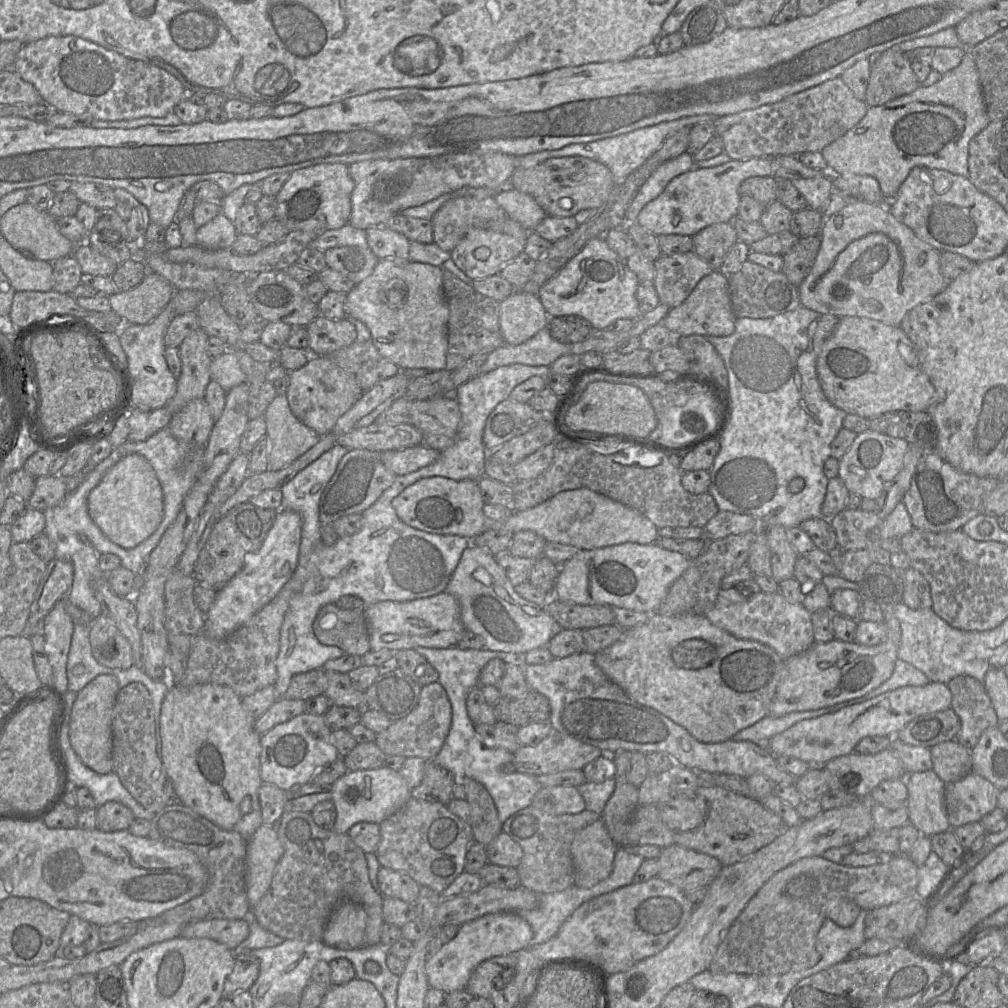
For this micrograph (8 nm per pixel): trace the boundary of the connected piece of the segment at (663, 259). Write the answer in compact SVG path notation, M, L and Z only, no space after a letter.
M695 252L661 255L654 261L654 287L660 303L674 308L682 304L713 267Z

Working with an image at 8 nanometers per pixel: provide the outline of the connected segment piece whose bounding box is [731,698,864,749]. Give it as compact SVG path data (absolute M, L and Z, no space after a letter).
M855 698L817 710L792 712L782 717L766 716L752 726L739 731L731 739L734 741L750 741L767 749L768 743L772 737L782 733L797 722L817 718L825 714L835 713L847 706L862 702L864 702L864 699Z

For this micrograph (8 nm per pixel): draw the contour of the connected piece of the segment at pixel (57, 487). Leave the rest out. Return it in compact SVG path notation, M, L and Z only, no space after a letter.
M48 474L36 477L34 492L27 502L27 506L44 511L62 503L67 493L62 477Z

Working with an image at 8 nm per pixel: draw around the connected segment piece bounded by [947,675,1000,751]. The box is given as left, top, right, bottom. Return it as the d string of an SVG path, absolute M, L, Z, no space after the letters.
M959 675L952 678L947 686L952 694L951 708L961 721L961 729L955 740L971 751L982 733L998 726L1000 721L984 683L978 679Z

